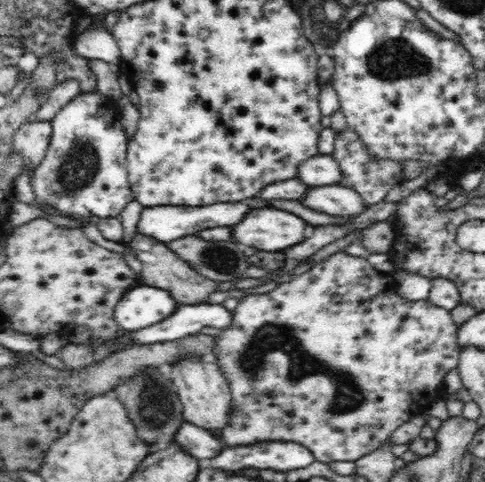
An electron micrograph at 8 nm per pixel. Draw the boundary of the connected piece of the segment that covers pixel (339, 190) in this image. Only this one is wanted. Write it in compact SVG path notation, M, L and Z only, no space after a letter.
M310 186L306 197L299 201L312 210L332 216L360 216L367 205L354 189L336 186Z

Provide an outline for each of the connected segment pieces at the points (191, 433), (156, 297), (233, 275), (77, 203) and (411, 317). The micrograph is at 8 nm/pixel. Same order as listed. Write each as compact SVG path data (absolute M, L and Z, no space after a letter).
M183 421L176 430L173 440L190 455L197 459L214 458L222 452L222 442L214 435L191 422Z
M139 282L120 298L114 319L124 330L140 330L168 318L177 307L177 300L167 290Z
M190 235L167 242L167 247L200 276L206 276L216 283L236 281L249 267L243 253L244 246L234 240L210 242L198 235Z
M98 92L80 93L71 102L68 102L68 104L66 104L64 106L64 108L61 108L58 111L58 114L56 114L56 116L54 116L54 118L51 120L52 141L50 141L50 144L48 145L46 156L44 157L44 160L33 170L33 175L30 177L30 184L32 186L32 192L34 192L34 196L36 197L36 202L38 203L38 205L40 205L40 207L42 206L42 208L44 208L45 205L48 205L48 207L53 208L54 210L58 210L58 214L61 214L62 216L64 216L64 214L65 214L65 216L68 216L68 214L74 214L74 216L82 216L82 218L85 218L87 220L90 218L90 216L98 216L98 218L102 219L102 218L106 218L106 217L110 217L110 216L119 217L120 212L122 212L122 210L124 210L126 208L126 205L135 200L135 197L133 196L133 193L132 193L132 189L130 188L130 181L128 181L127 144L129 143L129 141L126 138L126 133L124 131L124 128L122 128L122 124L121 124L120 119L121 119L120 109L118 107L117 100L114 98L110 99L110 97L100 95L100 93L98 93Z
M338 251L327 259L316 263L308 271L296 276L293 280L280 283L271 292L246 295L238 301L232 311L232 324L221 330L216 337L215 360L224 372L230 393L232 393L232 410L230 420L220 430L222 442L229 447L252 445L264 440L280 442L297 442L305 446L318 462L355 462L362 456L380 448L404 422L423 413L439 399L443 393L444 376L457 367L461 348L456 340L458 325L454 322L450 311L436 306L429 300L402 299L397 291L397 282L392 274L376 270L363 257L352 256Z

